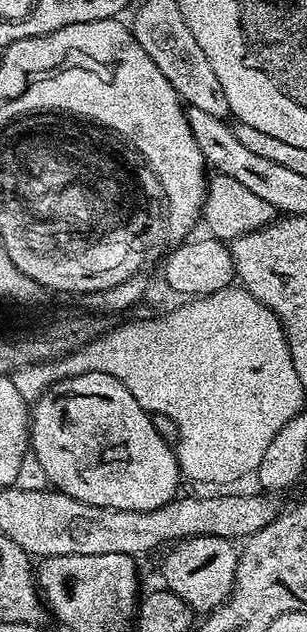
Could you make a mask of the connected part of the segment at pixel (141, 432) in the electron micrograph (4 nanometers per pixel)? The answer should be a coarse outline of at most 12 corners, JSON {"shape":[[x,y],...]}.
{"shape":[[114,376],[64,378],[30,453],[66,496],[130,512],[177,497],[180,464]]}

